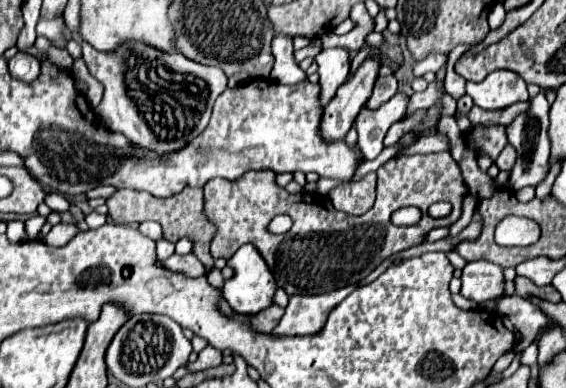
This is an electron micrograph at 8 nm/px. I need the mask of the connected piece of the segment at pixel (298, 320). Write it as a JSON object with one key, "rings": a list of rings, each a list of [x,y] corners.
{"rings":[[[346,285],[342,289],[334,289],[330,293],[320,295],[292,295],[286,307],[286,313],[278,327],[274,329],[276,335],[310,335],[324,325],[328,313],[346,299],[356,285]]]}

